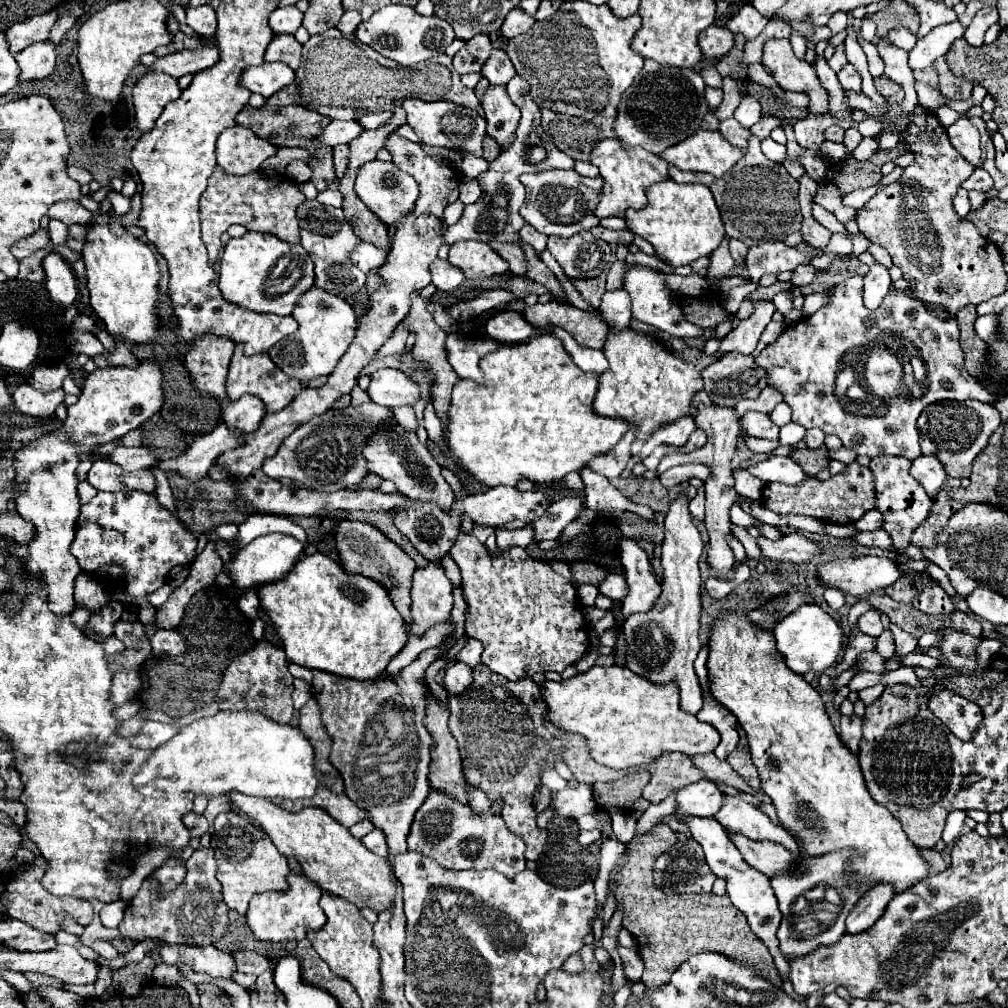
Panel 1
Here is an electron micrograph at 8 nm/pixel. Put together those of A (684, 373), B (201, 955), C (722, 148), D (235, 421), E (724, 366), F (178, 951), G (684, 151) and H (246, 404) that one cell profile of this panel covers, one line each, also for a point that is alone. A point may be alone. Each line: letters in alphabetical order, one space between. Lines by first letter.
A
B F
C G
D H
E

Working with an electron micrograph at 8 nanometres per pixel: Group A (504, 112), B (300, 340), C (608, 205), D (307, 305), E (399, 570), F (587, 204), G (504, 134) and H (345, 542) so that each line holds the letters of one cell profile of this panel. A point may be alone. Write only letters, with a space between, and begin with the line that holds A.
A G
B D
C
E H
F

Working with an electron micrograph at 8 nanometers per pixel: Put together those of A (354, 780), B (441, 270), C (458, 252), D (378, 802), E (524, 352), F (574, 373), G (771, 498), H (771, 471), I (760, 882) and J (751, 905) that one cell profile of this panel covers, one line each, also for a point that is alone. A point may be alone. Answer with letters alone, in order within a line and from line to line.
A D
B
C
E F
G
H
I J

